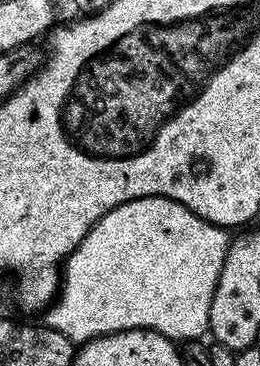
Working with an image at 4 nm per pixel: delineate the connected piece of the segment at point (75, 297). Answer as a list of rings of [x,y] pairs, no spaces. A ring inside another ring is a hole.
[[[147,196],[126,202],[114,210],[107,212],[103,218],[82,238],[82,242],[73,250],[62,265],[62,283],[58,293],[58,302],[53,303],[51,307],[43,313],[42,320],[45,325],[58,334],[66,334],[74,342],[83,342],[93,340],[99,336],[105,336],[108,332],[125,332],[126,330],[138,330],[145,328],[151,332],[162,334],[167,340],[173,342],[199,341],[202,334],[208,332],[208,323],[210,322],[210,302],[214,298],[214,290],[218,286],[218,274],[222,274],[222,262],[226,262],[226,254],[230,236],[225,229],[217,224],[206,222],[198,218],[186,206],[182,206],[176,200],[171,200],[165,196]]]

